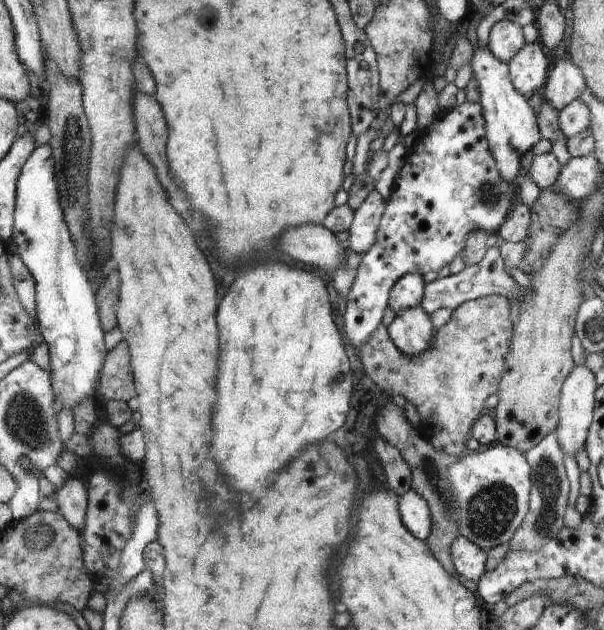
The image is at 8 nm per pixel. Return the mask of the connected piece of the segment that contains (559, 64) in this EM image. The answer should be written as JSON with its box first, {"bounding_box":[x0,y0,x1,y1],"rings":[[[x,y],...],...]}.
{"bounding_box":[544,58,587,111],"rings":[[[556,58],[555,69],[545,87],[544,99],[559,111],[587,89],[582,71],[571,60],[561,58]]]}

